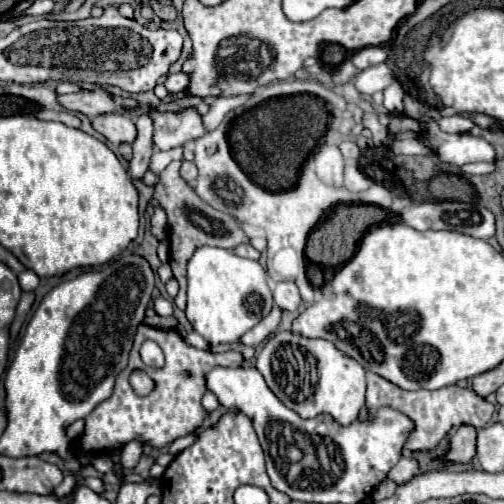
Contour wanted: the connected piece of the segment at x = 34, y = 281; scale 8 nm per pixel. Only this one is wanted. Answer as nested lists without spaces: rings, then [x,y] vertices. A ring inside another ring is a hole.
[[[29,269],[18,274],[18,281],[23,291],[34,291],[39,285],[39,277]]]

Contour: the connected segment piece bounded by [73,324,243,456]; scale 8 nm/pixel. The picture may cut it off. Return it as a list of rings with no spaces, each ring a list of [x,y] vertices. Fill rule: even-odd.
[[[141,324],[137,328],[137,336],[133,342],[133,350],[129,356],[127,368],[119,374],[119,380],[115,382],[113,396],[107,398],[103,404],[99,404],[87,418],[85,418],[85,430],[83,434],[73,442],[75,454],[111,454],[119,452],[125,444],[131,440],[137,440],[141,444],[147,444],[155,450],[165,448],[173,440],[187,436],[195,432],[203,420],[207,418],[207,410],[201,406],[201,398],[205,388],[205,374],[211,372],[215,366],[227,366],[227,368],[239,368],[243,364],[243,356],[239,352],[223,352],[213,354],[209,350],[197,350],[181,338],[181,334],[175,328],[159,330],[151,328],[147,324]],[[145,340],[153,340],[159,344],[159,348],[165,354],[165,366],[163,368],[149,368],[139,358],[139,348]],[[133,370],[141,370],[149,374],[149,378],[155,382],[155,388],[147,396],[133,394],[129,386],[129,376]]]

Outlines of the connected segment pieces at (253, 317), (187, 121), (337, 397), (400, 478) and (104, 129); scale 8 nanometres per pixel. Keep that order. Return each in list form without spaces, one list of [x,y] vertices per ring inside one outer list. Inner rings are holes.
[[[203,246],[187,264],[187,318],[191,326],[211,344],[233,344],[255,324],[259,324],[273,308],[273,296],[267,286],[265,268],[255,262],[237,256],[225,248]]]
[[[149,108],[147,112],[155,126],[153,144],[159,150],[177,148],[189,140],[201,138],[207,132],[197,108],[185,108],[181,112],[159,112]]]
[[[291,330],[277,332],[259,352],[257,370],[263,374],[271,392],[303,418],[329,414],[339,424],[351,424],[365,404],[363,366],[323,338],[305,338]]]
[[[401,458],[395,468],[391,468],[389,472],[389,478],[395,480],[397,484],[407,484],[411,478],[419,476],[423,470],[421,470],[421,464],[415,460],[415,458]]]
[[[107,114],[91,120],[93,128],[103,134],[111,144],[133,144],[137,138],[135,122],[123,114]]]

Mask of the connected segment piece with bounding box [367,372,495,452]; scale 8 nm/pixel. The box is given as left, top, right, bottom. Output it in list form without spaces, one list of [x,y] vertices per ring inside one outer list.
[[[367,372],[367,410],[373,414],[381,406],[391,406],[391,408],[407,414],[415,422],[415,430],[411,432],[411,436],[405,444],[405,448],[409,448],[413,452],[437,448],[437,444],[447,436],[447,432],[453,426],[459,426],[459,424],[475,424],[475,428],[487,426],[487,422],[491,420],[493,410],[495,410],[493,404],[475,396],[475,392],[471,392],[471,388],[447,386],[447,388],[433,390],[433,392],[429,392],[429,390],[409,392],[409,390],[403,390],[403,388],[391,384],[389,380],[381,378],[375,372]]]

